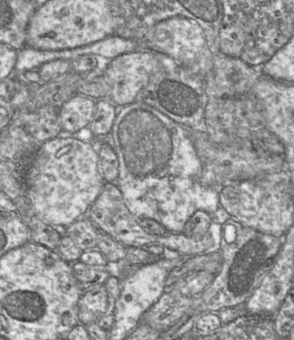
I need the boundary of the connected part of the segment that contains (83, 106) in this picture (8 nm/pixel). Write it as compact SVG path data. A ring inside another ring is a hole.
M75 94L58 109L63 132L75 133L87 128L95 112L96 100Z

